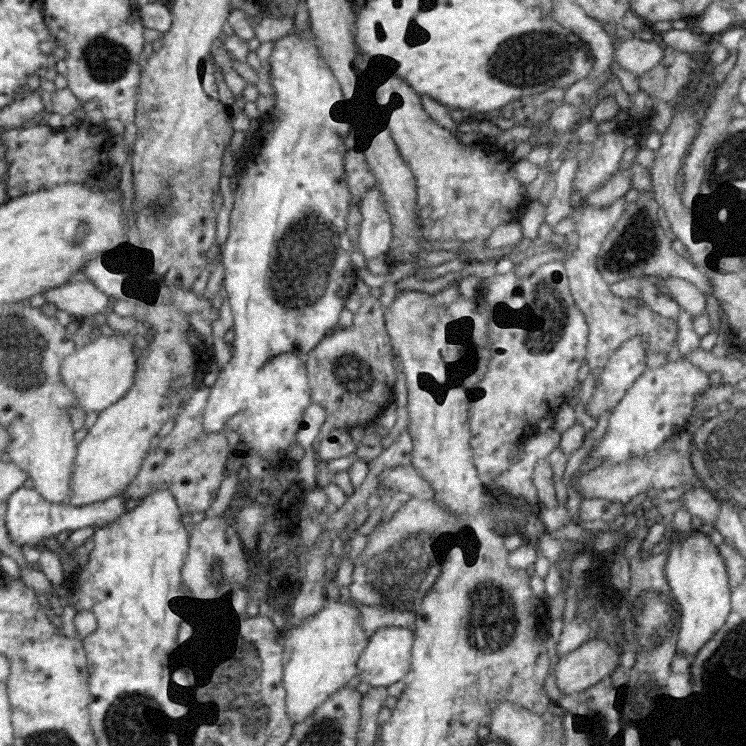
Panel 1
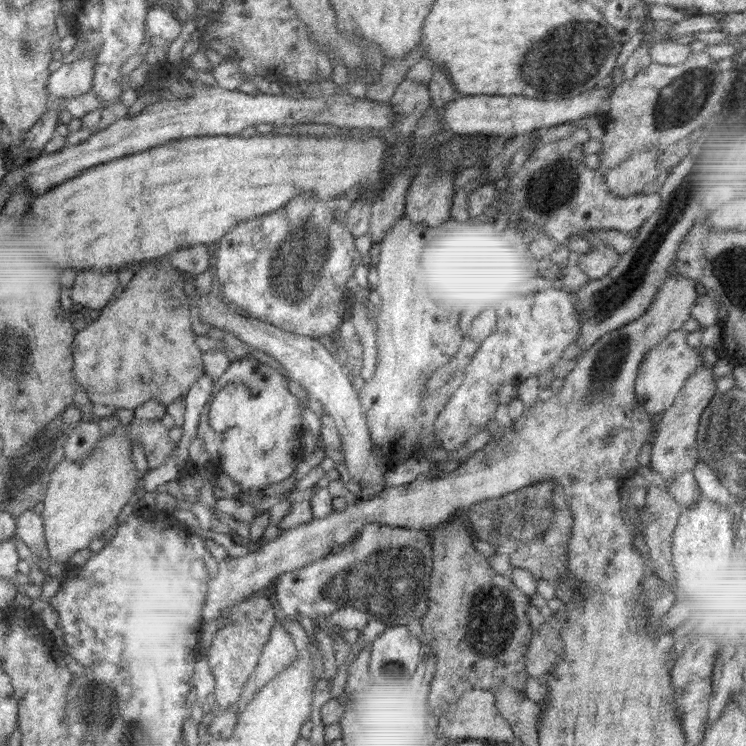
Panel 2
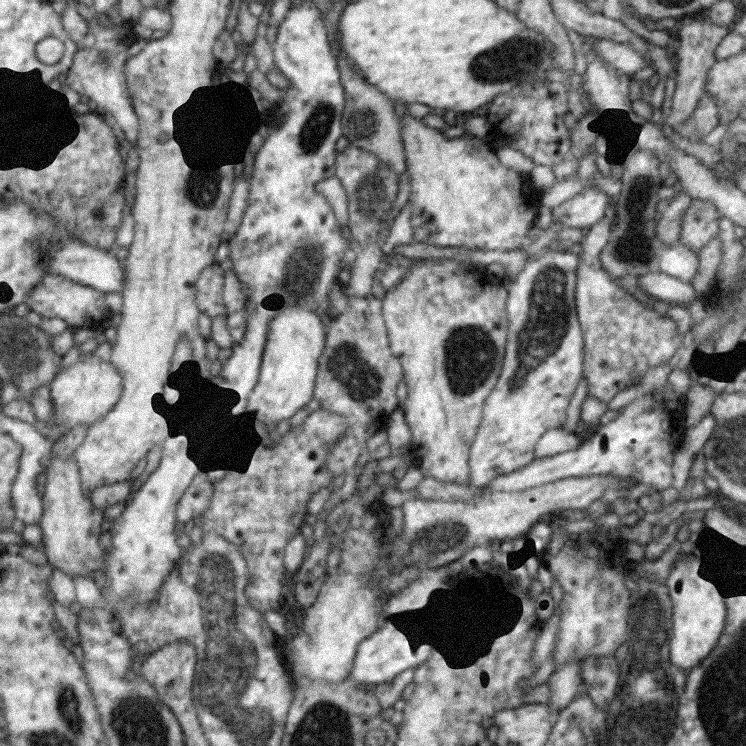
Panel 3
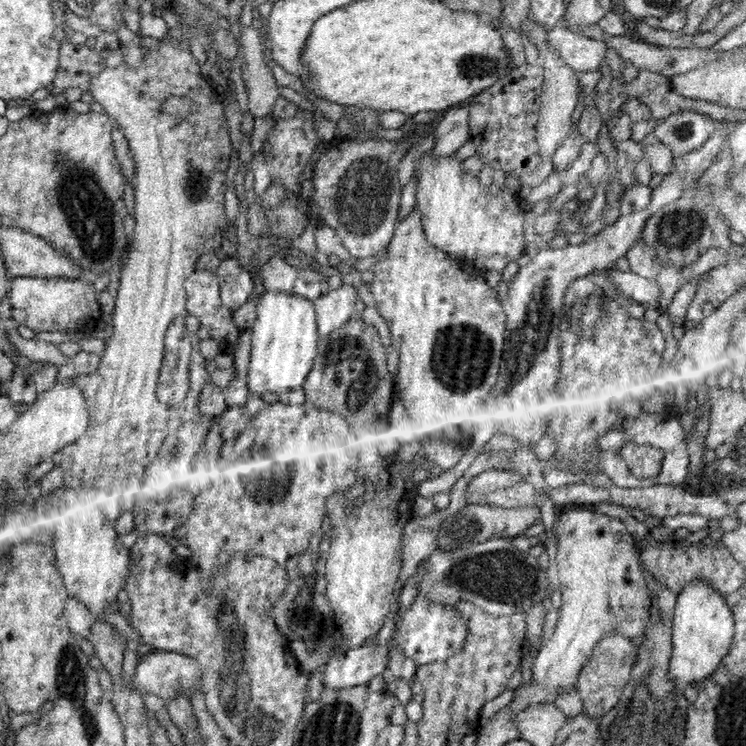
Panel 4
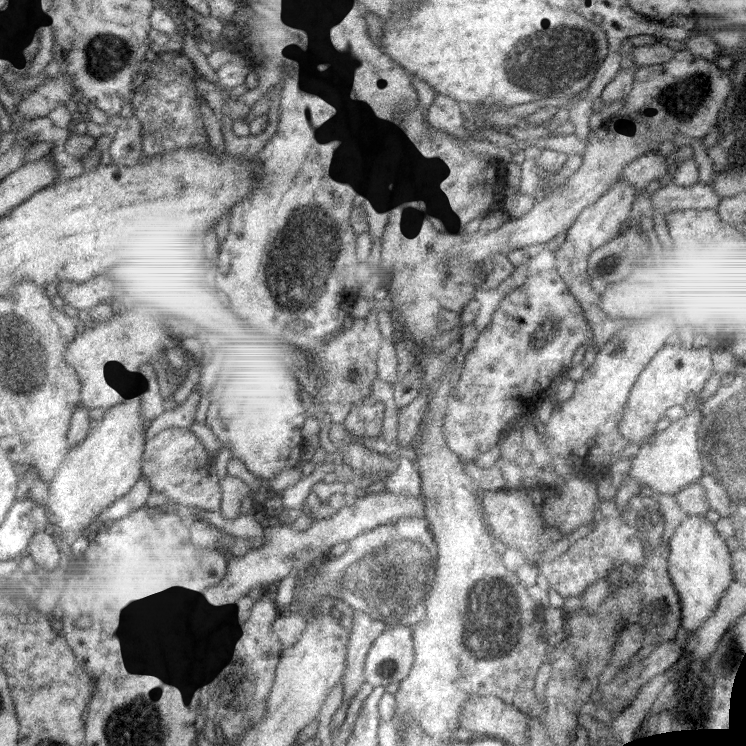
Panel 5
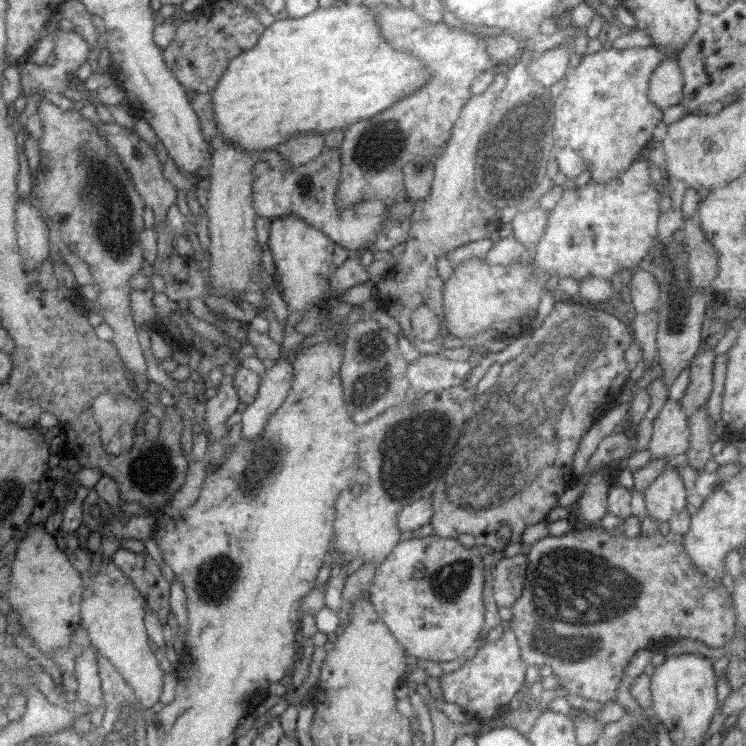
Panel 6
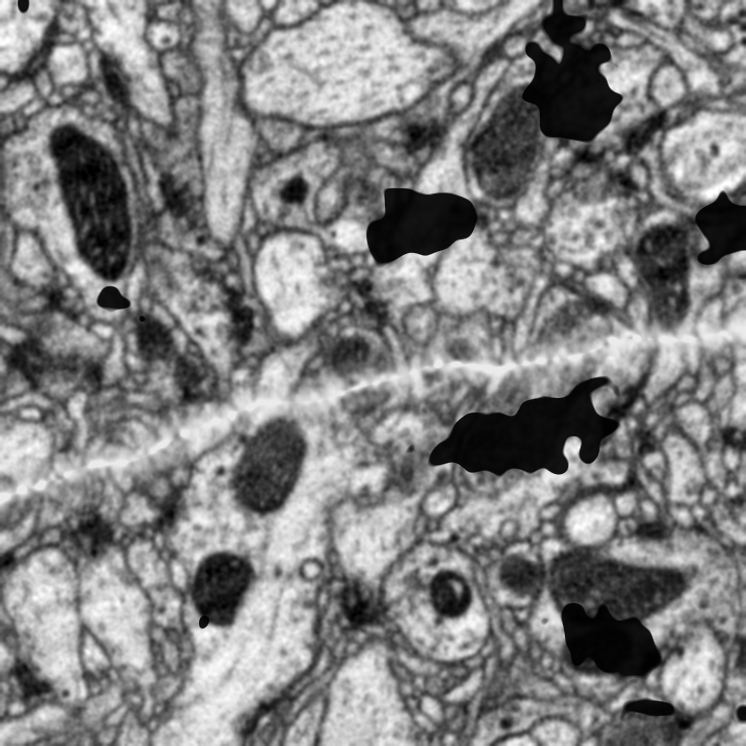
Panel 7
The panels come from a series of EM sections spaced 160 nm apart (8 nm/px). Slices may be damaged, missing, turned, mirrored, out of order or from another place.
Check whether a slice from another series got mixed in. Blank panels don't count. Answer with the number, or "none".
none

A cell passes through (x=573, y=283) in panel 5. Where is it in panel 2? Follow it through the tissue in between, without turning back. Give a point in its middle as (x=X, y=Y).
(x=638, y=175)

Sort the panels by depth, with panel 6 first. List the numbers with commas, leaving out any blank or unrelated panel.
6, 7, 4, 3, 1, 5, 2

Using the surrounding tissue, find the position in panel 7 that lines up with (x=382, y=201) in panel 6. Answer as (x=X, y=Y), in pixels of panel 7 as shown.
(x=374, y=203)

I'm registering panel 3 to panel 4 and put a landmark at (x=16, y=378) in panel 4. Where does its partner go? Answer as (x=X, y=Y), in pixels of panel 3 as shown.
(x=24, y=376)

